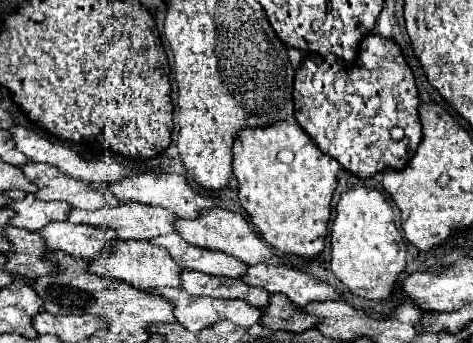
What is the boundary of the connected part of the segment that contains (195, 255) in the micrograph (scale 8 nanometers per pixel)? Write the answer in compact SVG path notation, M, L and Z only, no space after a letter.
M175 232L167 236L157 236L151 240L151 244L165 248L177 264L181 264L183 270L197 270L211 276L227 276L227 278L241 278L241 272L245 272L245 264L233 256L227 256L223 252L209 252L205 248L195 248L193 244L185 244Z

